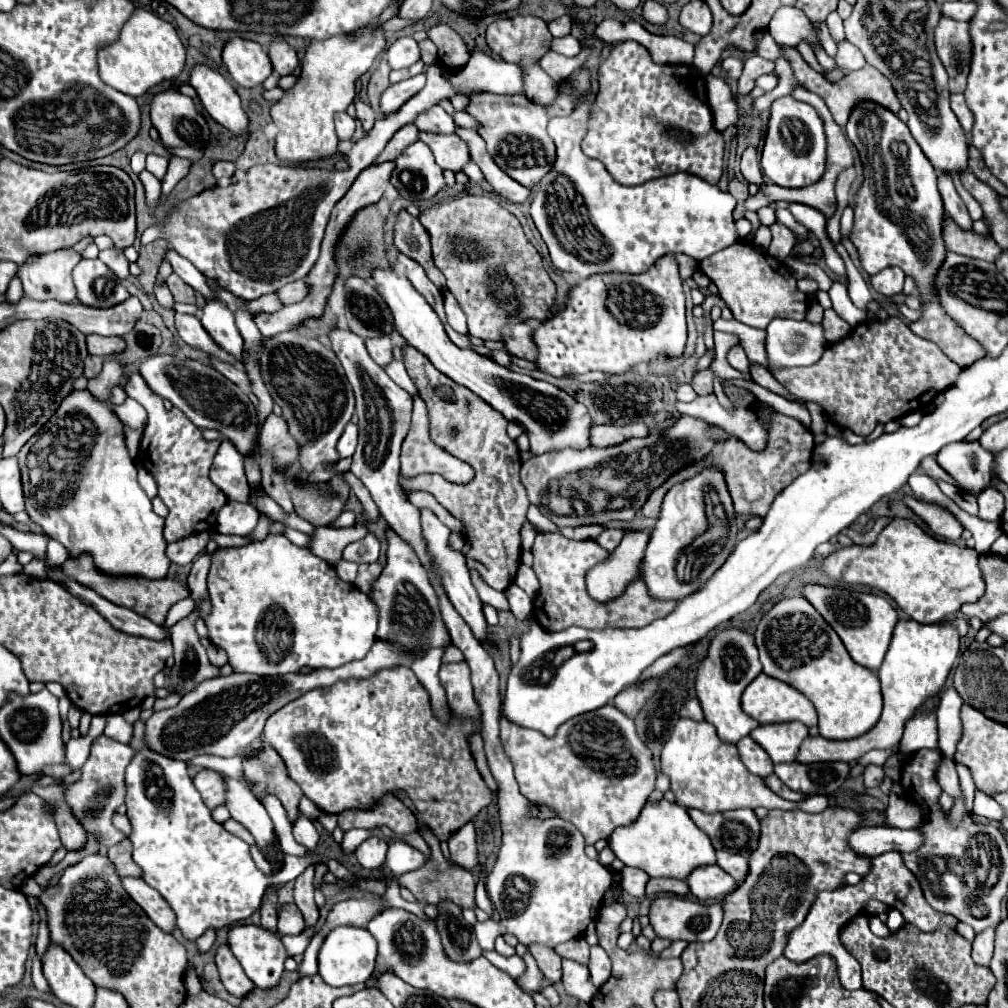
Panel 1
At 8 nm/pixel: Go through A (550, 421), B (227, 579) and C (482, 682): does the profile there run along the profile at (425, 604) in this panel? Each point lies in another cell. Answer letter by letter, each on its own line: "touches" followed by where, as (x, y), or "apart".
A: apart
B: touches (379, 615)
C: touches (441, 613)

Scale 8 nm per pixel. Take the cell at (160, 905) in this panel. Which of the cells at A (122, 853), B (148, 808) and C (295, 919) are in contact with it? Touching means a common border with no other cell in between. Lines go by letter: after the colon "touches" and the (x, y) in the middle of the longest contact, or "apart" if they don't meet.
A: touches (131, 877)
B: touches (164, 899)
C: apart

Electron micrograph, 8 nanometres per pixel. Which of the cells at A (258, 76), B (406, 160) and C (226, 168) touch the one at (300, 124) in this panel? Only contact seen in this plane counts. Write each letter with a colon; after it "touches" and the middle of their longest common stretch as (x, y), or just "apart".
A: apart
B: apart
C: apart

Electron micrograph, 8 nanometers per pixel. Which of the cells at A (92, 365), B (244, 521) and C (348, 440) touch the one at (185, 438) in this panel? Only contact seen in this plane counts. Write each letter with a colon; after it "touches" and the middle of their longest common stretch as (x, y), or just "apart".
A: apart
B: touches (217, 515)
C: apart

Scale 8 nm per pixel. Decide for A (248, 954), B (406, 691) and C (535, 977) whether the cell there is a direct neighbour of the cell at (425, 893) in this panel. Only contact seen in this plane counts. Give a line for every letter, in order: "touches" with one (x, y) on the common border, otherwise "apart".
A: apart
B: touches (430, 829)
C: apart

